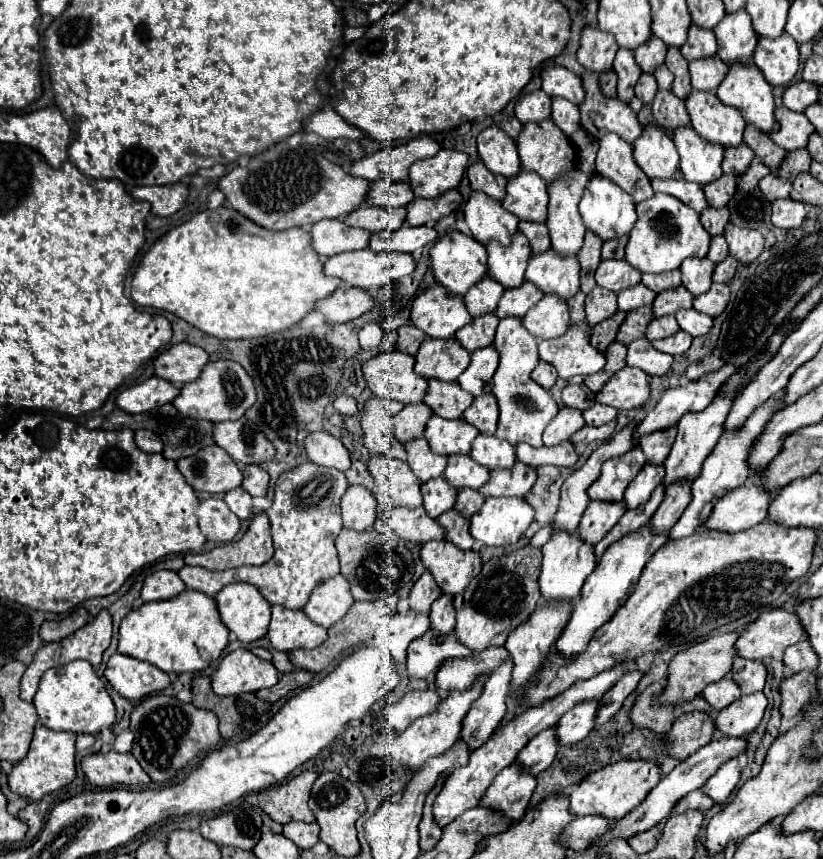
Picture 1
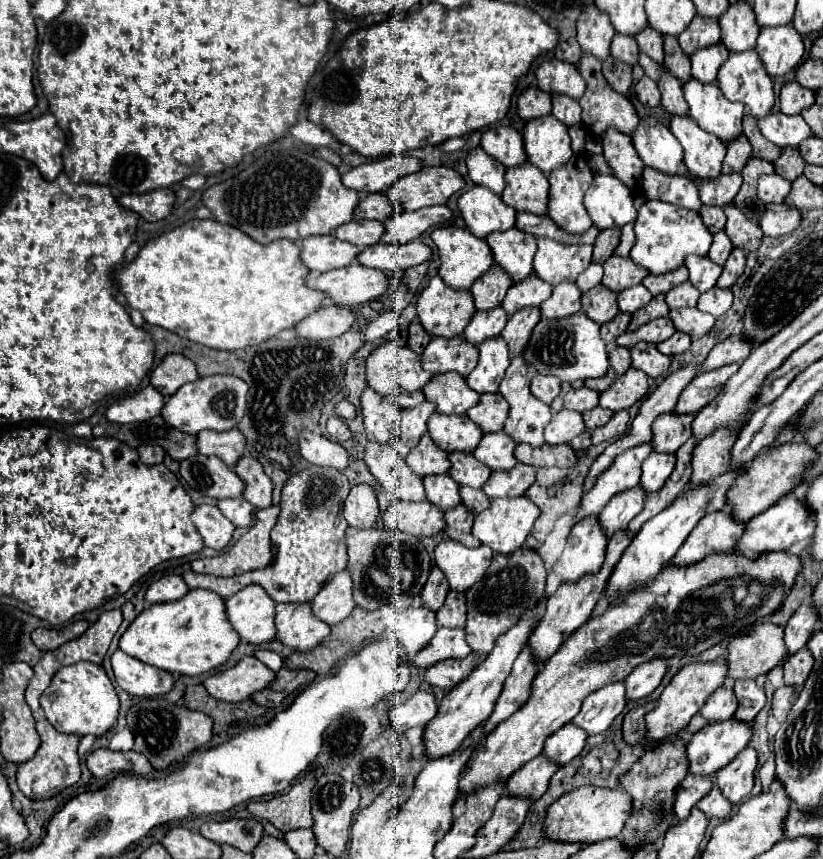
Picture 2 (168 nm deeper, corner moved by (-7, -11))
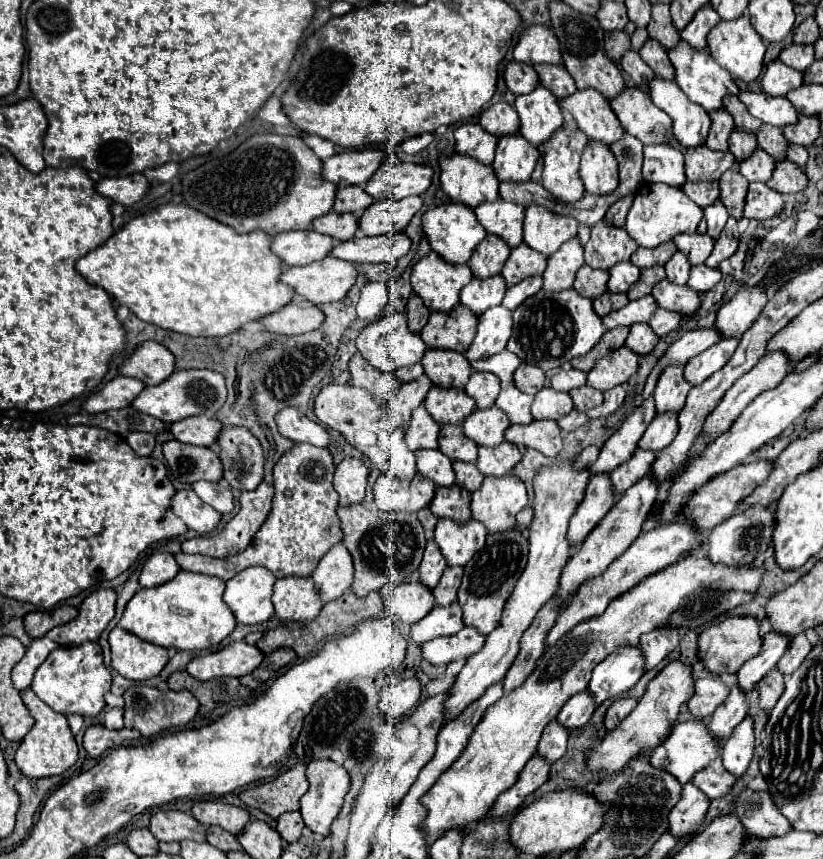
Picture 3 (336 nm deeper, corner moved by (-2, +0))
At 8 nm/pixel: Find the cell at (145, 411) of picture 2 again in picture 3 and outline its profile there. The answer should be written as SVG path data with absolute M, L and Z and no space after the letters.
M116 376L110 380L102 390L94 392L86 404L84 410L90 414L100 414L108 410L120 410L120 408L130 408L134 398L146 388L144 382L128 376Z

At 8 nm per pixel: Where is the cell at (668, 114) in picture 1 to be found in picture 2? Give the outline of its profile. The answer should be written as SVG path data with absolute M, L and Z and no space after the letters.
M663 67L663 75L659 77L657 85L659 85L659 91L661 91L661 105L667 109L667 113L685 115L689 111L687 101L683 99L679 79L675 79L665 67Z

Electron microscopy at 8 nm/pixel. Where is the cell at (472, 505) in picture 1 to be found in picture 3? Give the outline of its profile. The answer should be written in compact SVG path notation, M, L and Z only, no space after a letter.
M454 462L454 472L456 472L456 484L466 488L468 492L474 492L482 486L484 476L478 472L474 464L458 464Z

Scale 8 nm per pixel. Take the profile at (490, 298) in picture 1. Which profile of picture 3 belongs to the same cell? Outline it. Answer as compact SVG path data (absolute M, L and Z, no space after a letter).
M488 236L478 246L478 252L474 252L468 266L474 274L474 278L486 280L486 278L498 276L502 272L508 256L510 256L510 248L506 248L506 244L502 244L502 240L498 240L496 236Z

